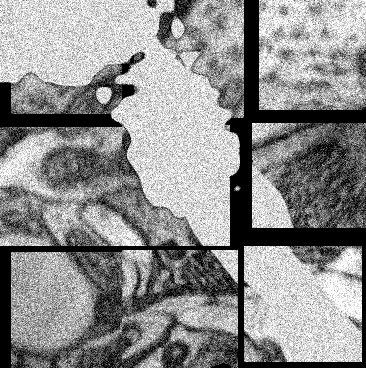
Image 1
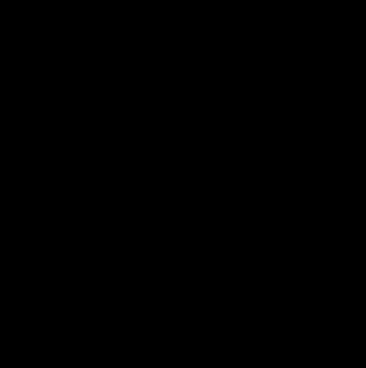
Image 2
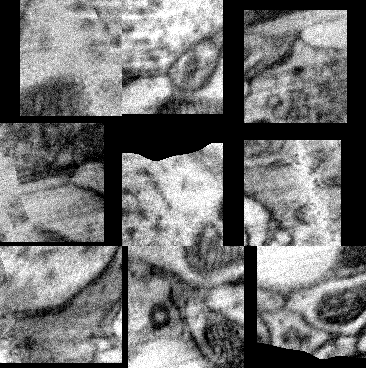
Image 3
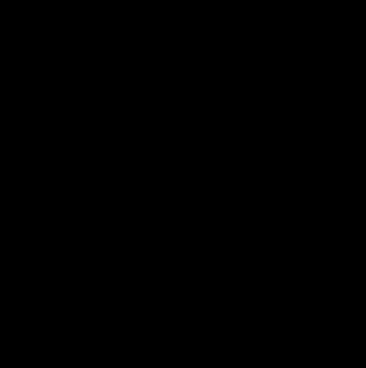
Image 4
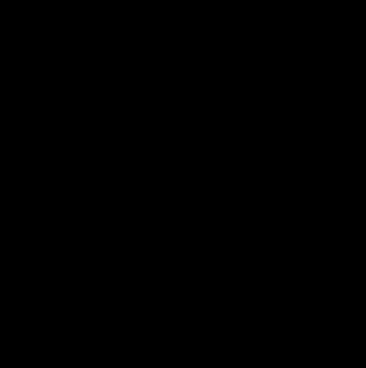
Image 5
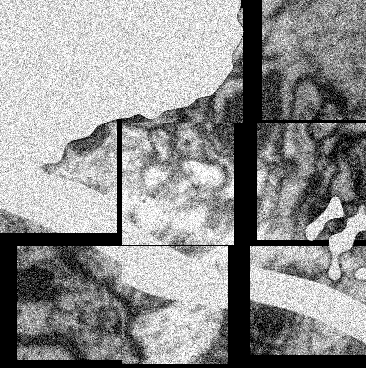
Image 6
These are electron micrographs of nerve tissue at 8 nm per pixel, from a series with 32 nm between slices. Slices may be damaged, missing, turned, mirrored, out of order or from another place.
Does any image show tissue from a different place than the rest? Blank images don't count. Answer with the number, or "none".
6

